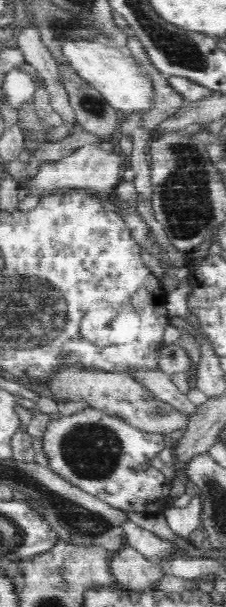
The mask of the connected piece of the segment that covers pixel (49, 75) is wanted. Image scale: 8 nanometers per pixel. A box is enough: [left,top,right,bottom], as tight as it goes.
[17,23,76,123]

